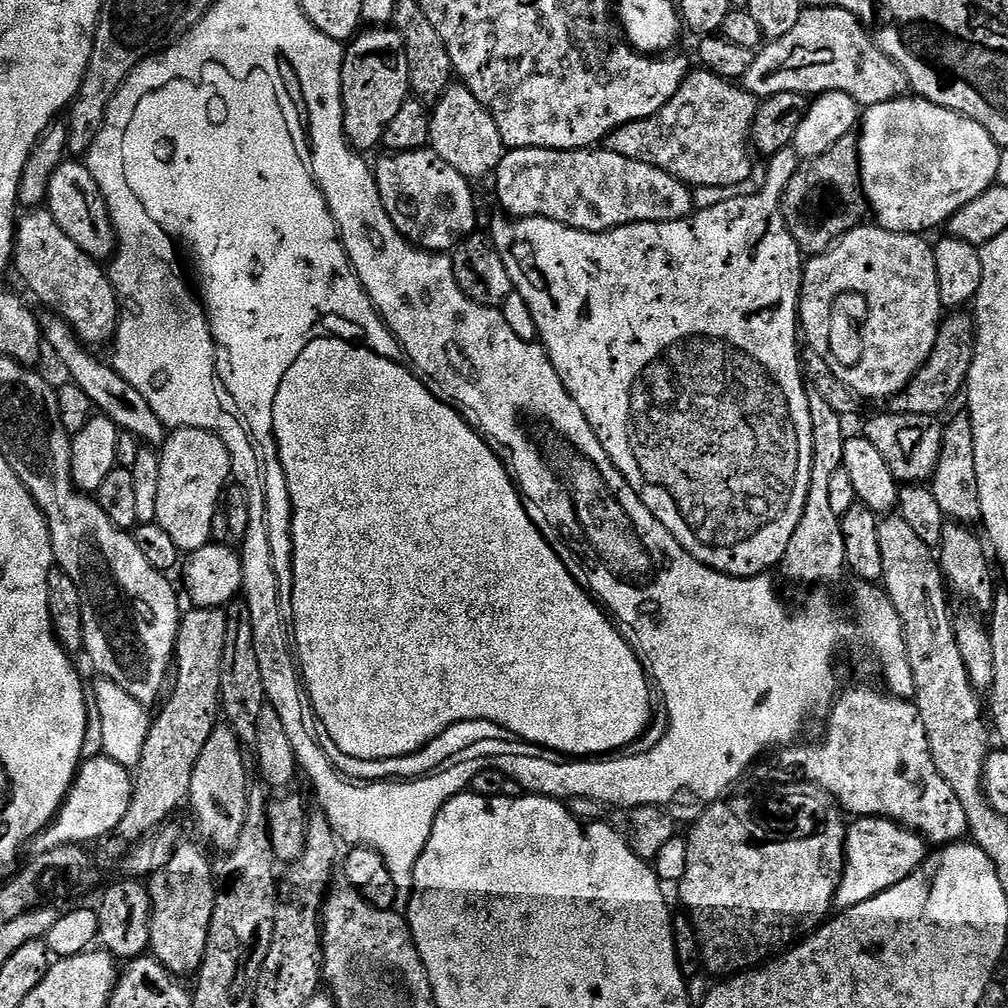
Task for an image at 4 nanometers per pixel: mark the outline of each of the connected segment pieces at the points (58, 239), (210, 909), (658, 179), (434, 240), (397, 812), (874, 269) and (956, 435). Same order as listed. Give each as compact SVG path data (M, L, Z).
M32 210L16 230L14 272L55 315L60 316L85 345L104 344L116 335L120 305L109 273L75 244L46 210Z
M180 844L173 850L172 857L165 859L160 868L152 873L147 886L152 899L151 955L176 976L195 977L204 957L210 918L214 914L218 887L214 864L204 857L204 852L198 845Z
M514 148L505 151L502 162L496 167L494 181L496 180L496 200L505 208L509 217L525 220L526 218L546 218L559 224L565 224L571 228L577 228L583 232L609 232L612 228L621 228L627 224L637 224L638 222L674 222L692 215L694 205L692 205L693 189L689 185L682 183L678 178L658 170L654 166L646 166L646 162L634 162L630 158L622 158L622 154L614 154L607 150L577 150L574 152L559 152L549 148Z
M431 147L384 154L384 157L374 164L374 175L382 206L386 206L386 214L390 214L390 222L394 222L397 230L421 252L451 253L457 244L467 240L477 231L473 185L467 176L458 174L458 170L454 170L454 166L450 166L450 162L446 162L446 158L432 151Z
M447 766L439 772L426 774L426 782L430 790L416 790L410 794L398 792L396 798L376 798L368 790L354 790L354 782L342 778L332 788L319 788L314 793L319 807L330 818L330 826L336 831L345 845L369 848L382 854L382 862L386 862L386 870L390 870L390 878L394 878L396 887L395 911L407 913L414 886L414 866L418 866L418 858L422 850L426 850L426 842L430 842L430 830L434 830L436 816L450 798L459 796L465 788L460 784L460 770L450 776Z
M861 226L850 230L840 237L827 252L811 257L804 266L804 280L800 283L800 310L798 324L802 329L802 336L808 339L807 347L818 354L834 370L838 382L848 387L849 392L855 392L857 397L868 400L891 401L893 396L899 396L908 383L918 374L920 367L927 362L934 350L934 342L940 333L942 319L942 305L939 298L938 274L935 272L935 254L933 245L927 244L925 237L911 232L891 232L879 226Z
M966 414L944 424L942 454L930 481L930 489L939 509L949 521L965 526L981 523L982 502L978 498L978 470L974 470L974 426Z

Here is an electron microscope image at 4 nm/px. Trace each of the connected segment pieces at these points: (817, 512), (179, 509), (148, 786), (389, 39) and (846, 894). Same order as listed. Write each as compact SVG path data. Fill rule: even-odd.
M814 390L809 391L808 405L810 406L810 434L812 435L812 465L810 466L810 490L806 494L806 506L802 506L802 518L798 518L798 526L794 530L794 538L786 542L786 554L778 565L788 580L796 584L816 584L812 586L828 586L835 580L846 576L846 542L842 538L840 516L834 514L830 506L830 482L834 474L844 467L844 432L845 417L840 416Z
M194 428L169 431L159 452L160 477L154 494L156 523L170 534L181 553L198 551L212 540L214 510L232 475L230 454L222 438Z
M192 606L189 609L180 617L170 687L159 705L160 713L151 717L141 761L134 769L130 806L114 833L120 848L127 849L141 843L159 824L166 823L183 804L185 807L190 794L190 778L194 774L194 766L198 766L198 754L202 754L222 716L220 687L222 654L226 654L228 613L223 607Z
M372 26L361 31L347 45L342 66L344 133L349 146L361 154L368 154L371 148L379 149L386 126L390 126L398 110L402 110L402 102L408 99L410 66L400 33L392 26Z
M861 816L853 819L848 824L848 837L844 843L844 873L836 891L835 907L840 910L853 908L862 902L870 902L870 898L890 890L890 886L898 886L902 878L910 878L910 874L918 870L918 866L929 852L929 845L920 835L892 820L884 819L883 816Z

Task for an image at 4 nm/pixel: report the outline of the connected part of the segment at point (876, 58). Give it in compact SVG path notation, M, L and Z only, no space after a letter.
M805 7L790 34L775 37L756 52L754 66L746 70L742 86L758 98L783 92L800 92L809 98L815 98L821 92L841 92L850 94L850 98L854 98L860 106L898 100L909 91L906 74L877 46L860 19L845 8Z

